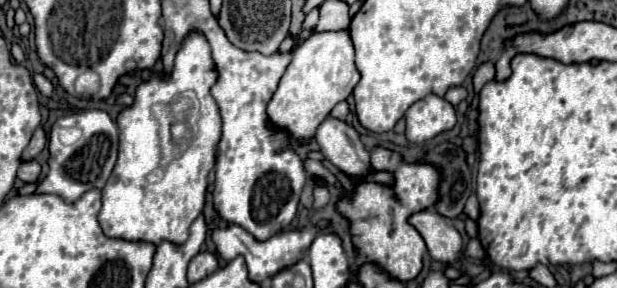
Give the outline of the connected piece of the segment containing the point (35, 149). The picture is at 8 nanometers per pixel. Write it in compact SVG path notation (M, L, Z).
M39 128L35 134L33 134L33 138L31 138L31 142L29 142L29 146L23 150L23 154L21 154L21 160L23 162L27 162L27 160L33 160L41 150L43 150L43 146L45 146L45 134L43 134L43 130Z

